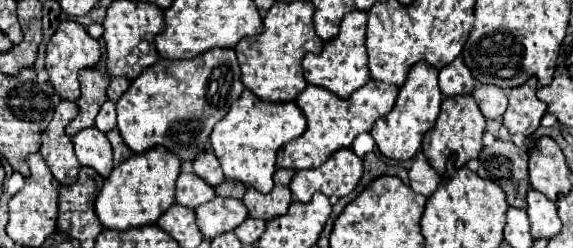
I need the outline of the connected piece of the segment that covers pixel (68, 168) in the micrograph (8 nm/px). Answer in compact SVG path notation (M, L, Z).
M62 99L54 111L50 125L42 133L40 153L60 185L72 185L80 169L80 163L72 147L72 139L64 131L66 125L76 117L76 111L78 111L76 101Z

